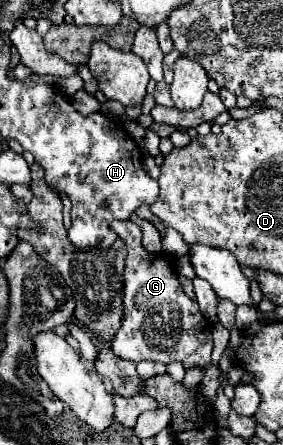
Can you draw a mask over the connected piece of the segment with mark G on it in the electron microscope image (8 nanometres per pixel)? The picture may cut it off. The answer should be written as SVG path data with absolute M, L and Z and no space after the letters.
M114 221L112 229L122 233L124 243L130 245L130 253L124 267L124 289L122 289L122 321L116 335L110 339L108 347L120 359L134 363L140 361L160 361L172 363L180 361L184 369L200 367L206 371L212 355L212 329L206 317L200 313L198 303L192 301L180 287L174 269L160 255L146 253L140 245L140 227L132 221Z

